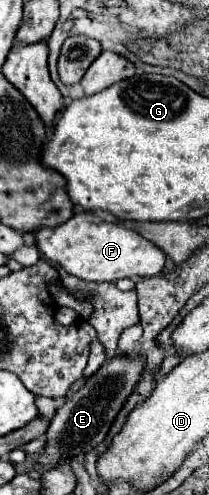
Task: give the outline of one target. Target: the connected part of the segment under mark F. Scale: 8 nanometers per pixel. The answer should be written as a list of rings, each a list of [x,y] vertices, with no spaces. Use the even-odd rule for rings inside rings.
[[[79,212],[69,218],[65,224],[55,228],[39,228],[35,232],[39,252],[51,260],[61,264],[69,274],[87,280],[87,282],[117,282],[121,278],[141,280],[159,276],[165,268],[167,256],[161,248],[141,238],[137,232],[127,230],[121,224],[103,222],[91,212]]]

